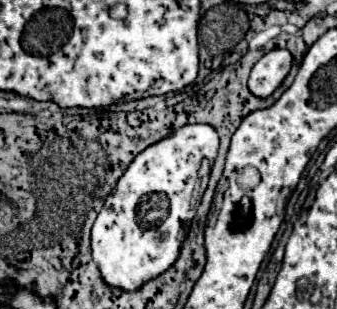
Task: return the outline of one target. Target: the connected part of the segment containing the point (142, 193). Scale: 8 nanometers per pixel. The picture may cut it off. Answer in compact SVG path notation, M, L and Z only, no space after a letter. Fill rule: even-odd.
M195 123L179 127L131 161L117 187L105 199L91 229L93 261L107 285L137 291L143 281L161 275L175 263L181 241L187 237L191 219L207 187L217 149L219 135L215 127ZM149 195L163 199L143 201Z

